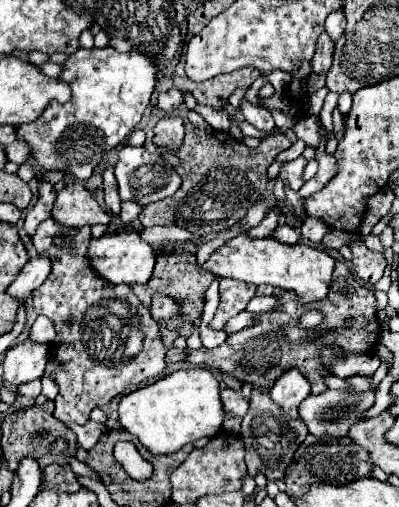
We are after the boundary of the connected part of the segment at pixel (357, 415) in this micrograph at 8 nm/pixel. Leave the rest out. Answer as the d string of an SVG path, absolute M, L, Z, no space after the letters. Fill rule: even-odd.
M350 377L350 389L326 389L320 395L310 395L304 405L300 405L298 413L300 419L308 425L308 431L316 437L332 435L332 437L344 437L348 427L362 419L362 413L374 405L374 389L370 387L370 379L364 377Z

